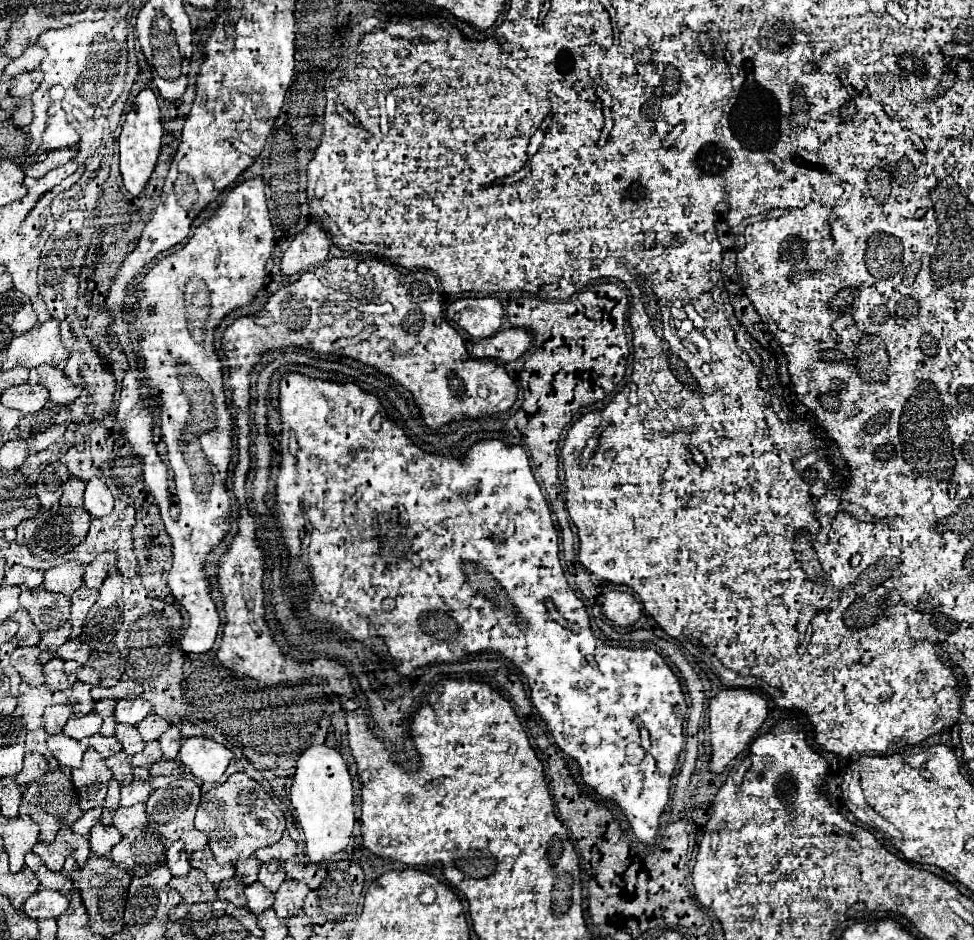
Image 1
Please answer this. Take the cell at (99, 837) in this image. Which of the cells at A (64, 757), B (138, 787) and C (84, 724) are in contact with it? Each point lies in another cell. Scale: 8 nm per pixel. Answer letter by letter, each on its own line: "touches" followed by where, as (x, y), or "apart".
A: apart
B: apart
C: apart

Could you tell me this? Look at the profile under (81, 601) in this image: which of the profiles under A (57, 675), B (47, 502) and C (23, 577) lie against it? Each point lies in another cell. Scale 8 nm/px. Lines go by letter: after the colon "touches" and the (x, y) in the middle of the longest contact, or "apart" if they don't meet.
A: apart
B: apart
C: apart

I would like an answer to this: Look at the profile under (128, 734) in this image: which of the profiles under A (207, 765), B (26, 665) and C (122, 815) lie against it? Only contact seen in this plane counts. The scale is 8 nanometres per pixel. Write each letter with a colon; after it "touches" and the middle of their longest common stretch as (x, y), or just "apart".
A: apart
B: apart
C: apart

